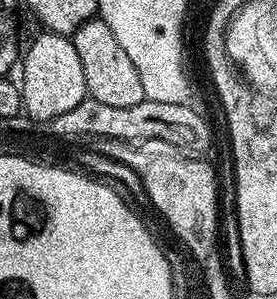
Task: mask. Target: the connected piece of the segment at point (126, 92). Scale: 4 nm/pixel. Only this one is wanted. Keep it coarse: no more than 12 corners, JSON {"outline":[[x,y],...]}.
{"outline":[[98,17],[73,36],[90,98],[143,99],[141,77]]}

